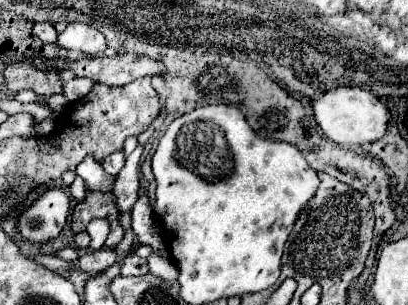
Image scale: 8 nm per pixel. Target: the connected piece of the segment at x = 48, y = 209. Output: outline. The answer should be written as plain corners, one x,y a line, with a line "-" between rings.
61,189
45,191
19,219
19,233
31,243
55,239
69,215
69,197

